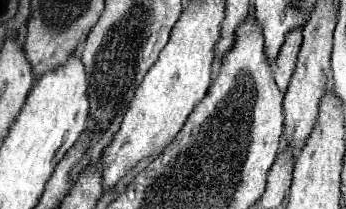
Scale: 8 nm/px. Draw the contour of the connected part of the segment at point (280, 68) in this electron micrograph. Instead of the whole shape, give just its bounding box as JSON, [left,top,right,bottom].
[273,29,301,95]

